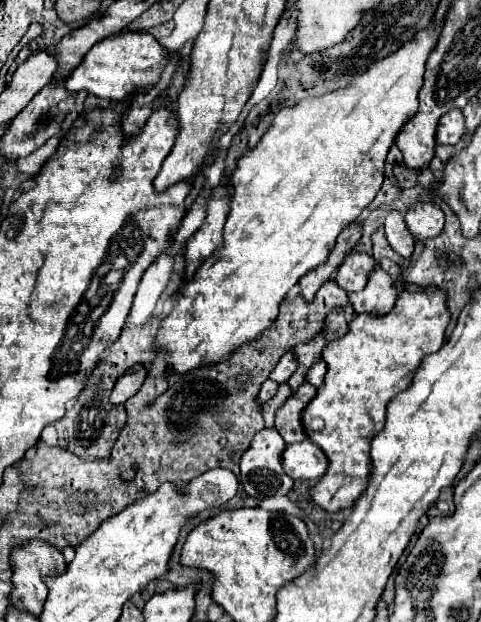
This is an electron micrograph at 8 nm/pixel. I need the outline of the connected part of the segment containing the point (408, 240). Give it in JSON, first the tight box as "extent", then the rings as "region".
{"extent":[386,211,416,259],"region":[[[390,211],[386,217],[386,239],[390,247],[404,259],[408,259],[414,253],[416,239],[408,233],[408,227],[404,223],[404,213]]]}

